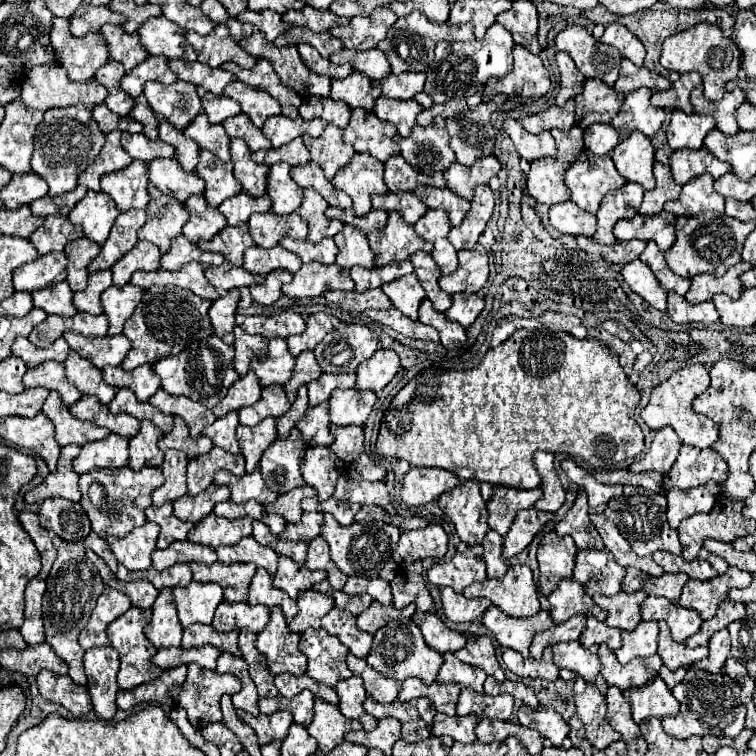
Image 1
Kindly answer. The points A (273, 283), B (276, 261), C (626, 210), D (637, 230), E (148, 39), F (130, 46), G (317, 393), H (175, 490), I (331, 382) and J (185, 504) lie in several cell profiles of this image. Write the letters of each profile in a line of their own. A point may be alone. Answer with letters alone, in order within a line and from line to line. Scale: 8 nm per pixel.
A
B
C
D
E
F
G I
H
J

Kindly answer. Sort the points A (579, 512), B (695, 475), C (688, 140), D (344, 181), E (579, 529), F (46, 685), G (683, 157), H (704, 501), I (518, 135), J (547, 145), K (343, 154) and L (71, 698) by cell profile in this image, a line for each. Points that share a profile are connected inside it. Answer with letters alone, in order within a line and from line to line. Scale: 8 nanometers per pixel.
A E
B
C
D
F L
G
H
I J
K

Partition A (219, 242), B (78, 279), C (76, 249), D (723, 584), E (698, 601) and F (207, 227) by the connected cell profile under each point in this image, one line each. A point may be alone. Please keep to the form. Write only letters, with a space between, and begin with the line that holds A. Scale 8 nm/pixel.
A
B C
D E
F

